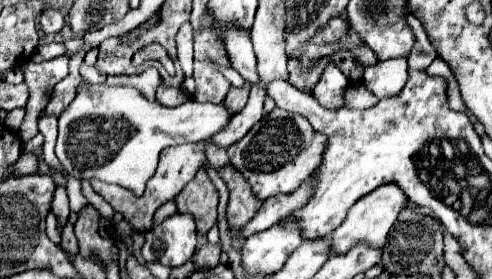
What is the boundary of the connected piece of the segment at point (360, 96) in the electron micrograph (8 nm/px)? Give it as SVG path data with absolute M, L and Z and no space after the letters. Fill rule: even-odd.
M355 82L349 84L349 88L345 90L345 106L347 108L371 108L377 104L377 96L371 94L363 82Z

